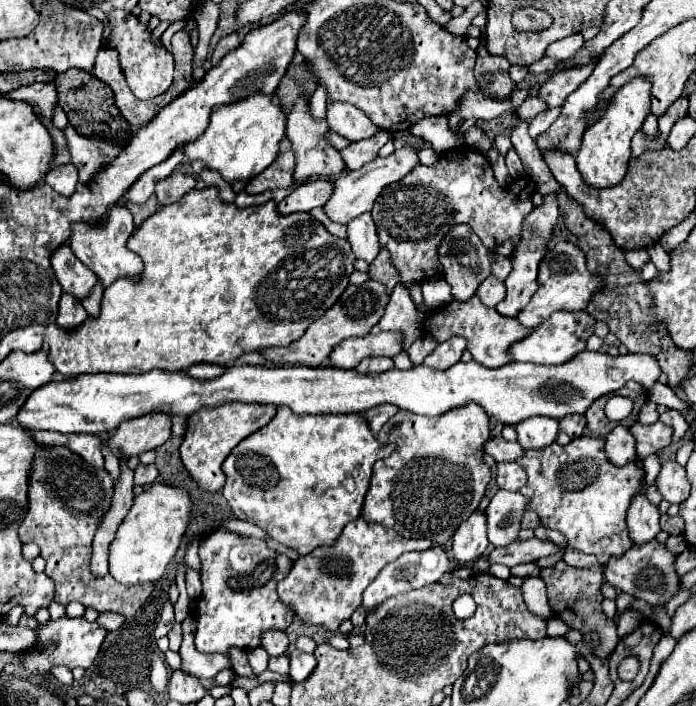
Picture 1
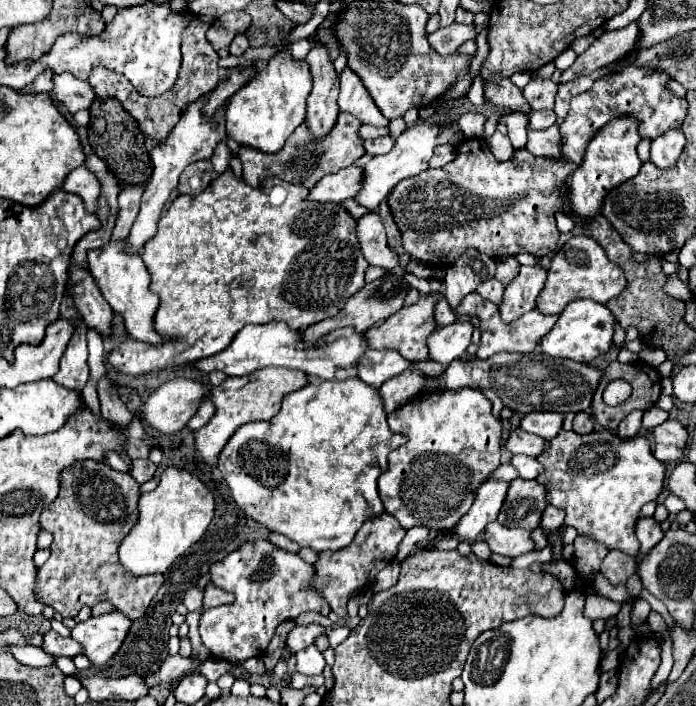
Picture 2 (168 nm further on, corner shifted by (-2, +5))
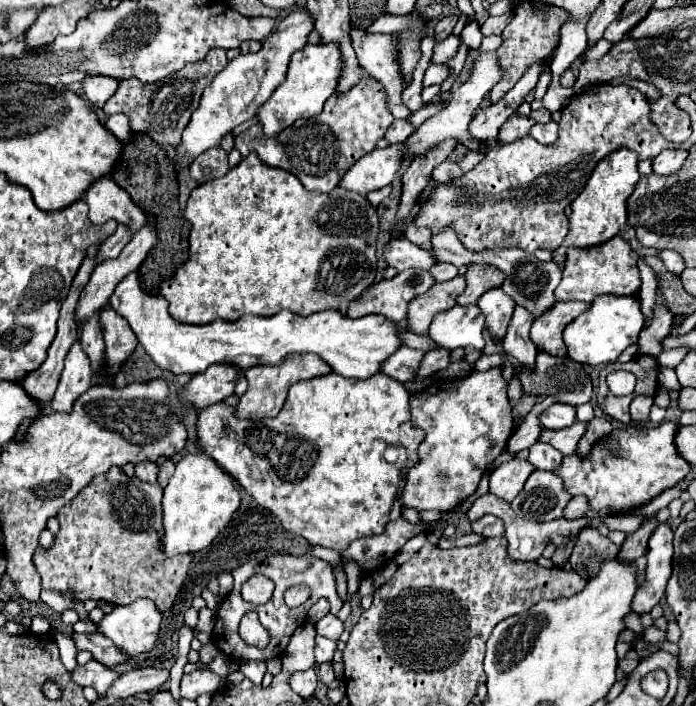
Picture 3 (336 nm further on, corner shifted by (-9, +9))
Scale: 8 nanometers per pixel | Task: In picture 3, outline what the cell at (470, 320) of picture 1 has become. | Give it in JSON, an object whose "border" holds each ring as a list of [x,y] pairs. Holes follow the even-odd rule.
{"border":[[[556,302],[556,306],[546,312],[544,316],[536,318],[530,330],[530,338],[532,342],[550,352],[552,356],[566,356],[566,346],[562,340],[562,332],[566,328],[566,324],[570,324],[576,316],[580,316],[582,312],[586,312],[586,308],[590,308],[590,304],[582,304],[582,302]]]}

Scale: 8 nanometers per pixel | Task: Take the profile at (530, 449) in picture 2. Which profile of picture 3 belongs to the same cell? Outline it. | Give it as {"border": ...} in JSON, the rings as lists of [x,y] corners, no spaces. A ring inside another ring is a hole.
{"border":[[[576,420],[572,426],[562,428],[562,430],[544,430],[540,436],[540,442],[548,442],[552,444],[556,450],[560,450],[562,454],[574,454],[576,452],[576,444],[578,440],[584,436],[588,422],[580,422]]]}

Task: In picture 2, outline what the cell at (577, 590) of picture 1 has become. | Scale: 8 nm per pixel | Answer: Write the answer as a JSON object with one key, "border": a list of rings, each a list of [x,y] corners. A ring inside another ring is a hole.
{"border":[[[611,550],[605,556],[599,572],[609,580],[609,584],[613,584],[613,586],[625,586],[627,578],[631,574],[635,574],[635,558],[623,554],[619,550]]]}

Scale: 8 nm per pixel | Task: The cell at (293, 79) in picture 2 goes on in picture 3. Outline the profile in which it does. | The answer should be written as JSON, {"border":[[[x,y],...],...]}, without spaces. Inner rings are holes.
{"border":[[[308,44],[302,52],[292,56],[286,80],[274,90],[274,94],[258,108],[258,120],[264,126],[266,136],[276,136],[298,118],[310,118],[322,112],[324,102],[336,92],[342,78],[342,52],[338,44]]]}

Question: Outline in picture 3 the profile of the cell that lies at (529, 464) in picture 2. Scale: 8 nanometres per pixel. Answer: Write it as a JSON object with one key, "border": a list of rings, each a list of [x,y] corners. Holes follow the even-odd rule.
{"border":[[[536,442],[532,448],[530,448],[530,456],[528,460],[540,468],[540,470],[556,470],[562,462],[562,454],[552,448],[550,444],[544,444],[544,442]]]}

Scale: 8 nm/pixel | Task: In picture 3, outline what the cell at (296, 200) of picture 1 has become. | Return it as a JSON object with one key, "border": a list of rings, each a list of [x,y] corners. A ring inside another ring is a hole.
{"border":[[[390,144],[388,148],[376,148],[362,156],[342,178],[340,186],[358,194],[368,194],[382,186],[388,186],[404,162],[404,144]]]}

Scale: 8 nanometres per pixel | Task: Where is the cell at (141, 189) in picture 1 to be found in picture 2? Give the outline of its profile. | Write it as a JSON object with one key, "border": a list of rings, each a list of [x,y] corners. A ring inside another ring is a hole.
{"border":[[[143,184],[143,188],[123,188],[119,194],[119,216],[117,216],[117,224],[113,230],[113,240],[125,238],[135,222],[135,216],[139,214],[139,204],[141,204],[141,194],[145,192],[147,184]]]}

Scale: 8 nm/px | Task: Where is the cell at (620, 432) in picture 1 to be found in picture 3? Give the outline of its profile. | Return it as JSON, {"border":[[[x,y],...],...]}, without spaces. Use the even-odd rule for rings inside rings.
{"border":[[[636,396],[630,404],[630,414],[634,422],[648,422],[648,412],[652,406],[652,396]]]}

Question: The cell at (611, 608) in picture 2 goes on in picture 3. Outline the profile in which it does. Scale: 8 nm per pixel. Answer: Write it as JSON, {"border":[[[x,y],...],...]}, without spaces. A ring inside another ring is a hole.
{"border":[[[660,524],[648,542],[648,566],[646,580],[638,588],[632,610],[636,614],[648,614],[666,594],[666,584],[670,580],[670,560],[672,560],[672,530],[668,524]]]}

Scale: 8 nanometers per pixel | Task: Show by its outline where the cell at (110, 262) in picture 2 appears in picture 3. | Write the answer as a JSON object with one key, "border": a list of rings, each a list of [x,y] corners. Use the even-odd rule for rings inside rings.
{"border":[[[132,272],[128,274],[114,290],[114,294],[110,296],[110,304],[112,308],[128,320],[130,328],[134,330],[138,342],[144,346],[144,350],[152,356],[152,360],[162,368],[162,370],[170,370],[174,374],[198,374],[204,372],[208,366],[212,364],[236,364],[242,370],[250,368],[250,366],[258,366],[258,364],[280,364],[288,354],[300,352],[314,352],[318,356],[322,356],[322,360],[326,360],[332,370],[336,374],[342,374],[344,378],[370,378],[376,372],[380,372],[380,366],[384,364],[384,360],[388,356],[392,356],[404,342],[400,340],[400,326],[392,320],[388,320],[382,314],[372,314],[372,316],[362,316],[362,318],[348,318],[346,314],[338,312],[338,310],[326,310],[326,312],[316,312],[310,316],[298,316],[290,310],[282,310],[274,316],[242,316],[234,322],[228,320],[216,320],[210,324],[202,324],[202,326],[192,326],[192,324],[182,324],[176,322],[170,314],[168,314],[168,302],[162,296],[152,296],[146,294],[140,288],[138,282],[138,274]]]}

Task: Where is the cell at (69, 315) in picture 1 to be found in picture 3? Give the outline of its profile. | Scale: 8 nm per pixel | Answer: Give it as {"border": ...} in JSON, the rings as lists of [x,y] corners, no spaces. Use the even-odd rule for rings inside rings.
{"border":[[[80,342],[70,348],[64,364],[64,372],[58,384],[58,390],[52,398],[52,410],[56,412],[70,412],[74,400],[82,396],[92,386],[92,368],[86,352],[82,350]]]}

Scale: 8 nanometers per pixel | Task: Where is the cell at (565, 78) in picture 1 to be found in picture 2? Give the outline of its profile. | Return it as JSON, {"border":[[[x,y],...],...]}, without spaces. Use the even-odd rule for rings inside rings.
{"border":[[[633,22],[621,30],[605,32],[603,36],[595,38],[593,44],[583,54],[577,56],[571,68],[561,72],[561,82],[565,84],[579,76],[587,76],[593,70],[603,68],[611,64],[613,60],[623,58],[627,52],[631,52],[631,48],[635,48],[637,36],[639,36],[639,28],[637,28],[637,22]]]}

